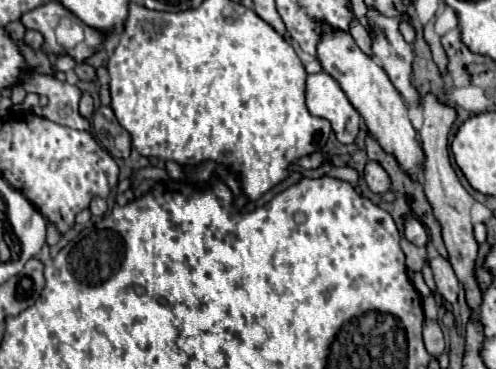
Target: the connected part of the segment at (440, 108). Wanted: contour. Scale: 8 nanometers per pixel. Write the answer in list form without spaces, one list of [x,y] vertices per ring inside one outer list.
[[[430,94],[422,98],[422,110],[424,110],[424,126],[420,130],[420,140],[422,140],[422,152],[424,152],[424,170],[422,170],[422,174],[424,174],[424,192],[426,192],[428,202],[434,208],[434,216],[442,224],[442,238],[444,238],[444,244],[446,244],[446,250],[448,250],[448,260],[450,260],[458,280],[466,288],[470,288],[470,292],[474,294],[474,298],[476,298],[474,306],[478,306],[480,294],[476,292],[476,284],[474,284],[474,278],[472,278],[474,260],[478,256],[478,242],[474,240],[472,222],[470,222],[470,208],[474,204],[474,198],[460,184],[460,180],[458,180],[458,176],[456,176],[456,172],[450,164],[450,158],[448,158],[448,132],[450,132],[450,126],[454,124],[454,120],[456,120],[456,112],[454,112],[454,108],[450,108],[446,104],[440,104]]]

